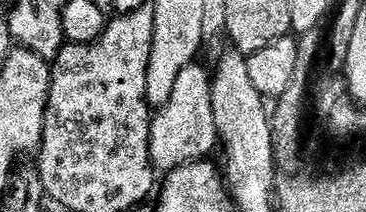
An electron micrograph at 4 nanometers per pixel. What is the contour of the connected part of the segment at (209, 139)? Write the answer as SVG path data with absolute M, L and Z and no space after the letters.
M201 62L187 65L175 81L175 90L162 108L156 109L151 126L151 158L158 173L168 174L184 164L212 157L219 141L215 126L215 110L211 106L213 81L210 69Z

